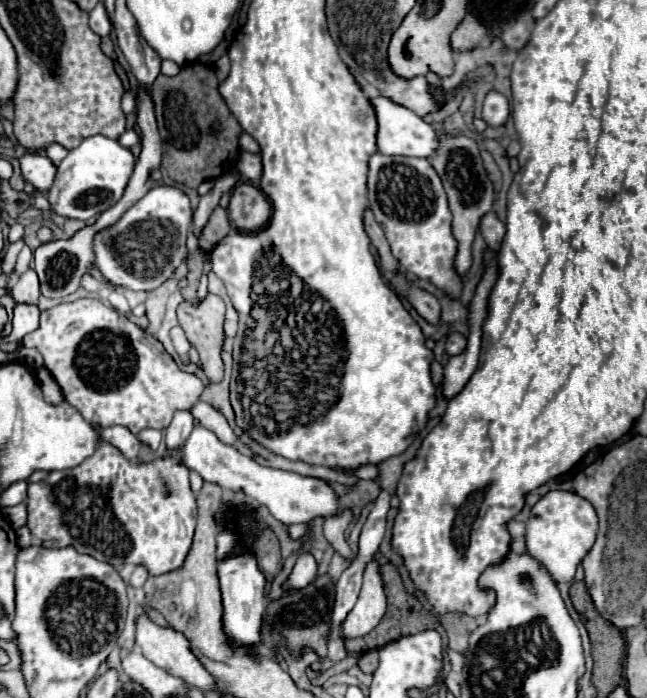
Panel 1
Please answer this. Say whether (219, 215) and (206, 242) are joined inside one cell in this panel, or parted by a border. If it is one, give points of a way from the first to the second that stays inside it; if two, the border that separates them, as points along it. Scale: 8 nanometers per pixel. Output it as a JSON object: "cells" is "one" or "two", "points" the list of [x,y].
{"cells":"one","points":[[209,229]]}

